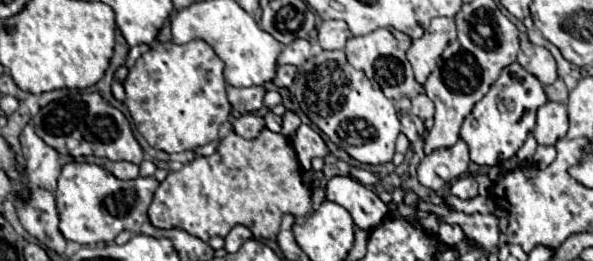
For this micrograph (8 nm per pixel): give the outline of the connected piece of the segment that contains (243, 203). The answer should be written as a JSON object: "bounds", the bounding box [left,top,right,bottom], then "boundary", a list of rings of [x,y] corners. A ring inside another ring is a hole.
{"bounds":[149,127,313,241],"boundary":[[[265,127],[257,139],[243,139],[235,131],[229,131],[211,157],[195,157],[181,171],[169,171],[167,179],[155,191],[149,207],[149,219],[159,229],[183,229],[203,241],[209,241],[211,237],[225,237],[235,225],[245,225],[251,229],[255,239],[273,241],[277,227],[281,227],[281,215],[291,213],[297,219],[307,219],[311,211],[313,189],[303,179],[303,167],[293,147],[283,133],[275,133]]]}

